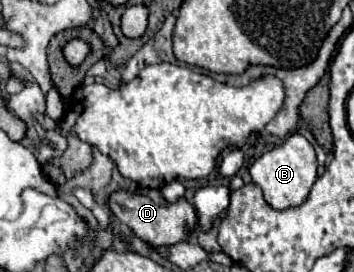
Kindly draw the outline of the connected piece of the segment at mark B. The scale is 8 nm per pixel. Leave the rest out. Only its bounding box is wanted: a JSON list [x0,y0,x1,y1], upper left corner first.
[250,133,318,209]

